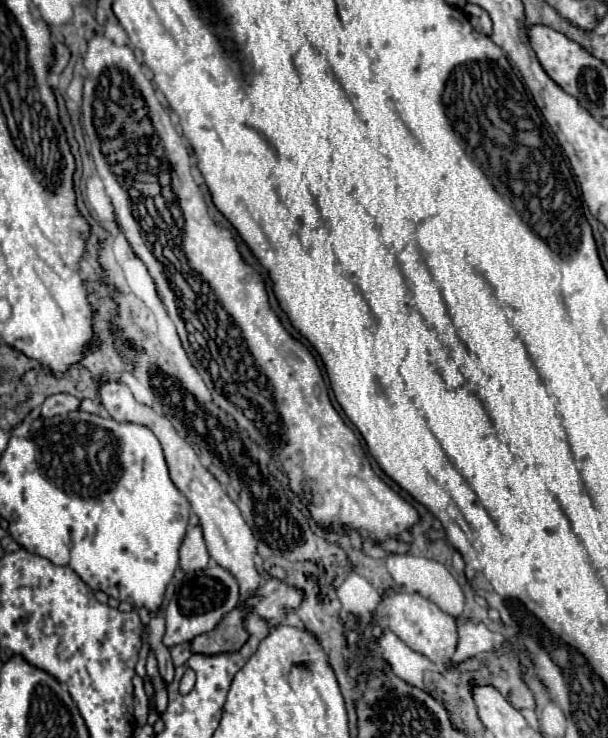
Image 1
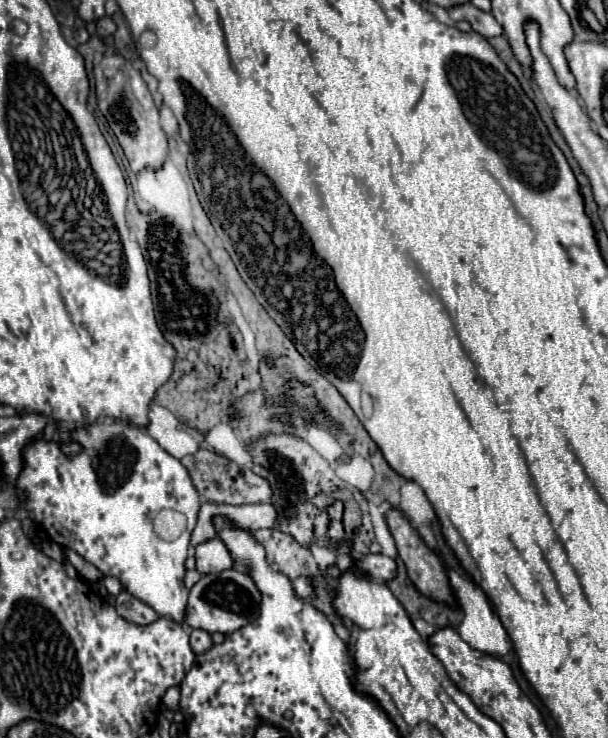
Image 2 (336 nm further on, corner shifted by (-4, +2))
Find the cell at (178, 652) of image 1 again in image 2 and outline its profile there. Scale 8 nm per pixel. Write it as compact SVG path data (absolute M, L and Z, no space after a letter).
M193 629L191 631L191 649L199 655L199 653L205 653L207 649L211 649L213 641L211 641L211 635L203 629Z

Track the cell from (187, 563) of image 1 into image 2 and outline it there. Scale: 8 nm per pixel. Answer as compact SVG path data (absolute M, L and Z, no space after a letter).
M219 537L197 545L195 559L197 559L197 571L201 575L221 573L223 569L231 569L235 565L229 549L223 545L223 541Z

